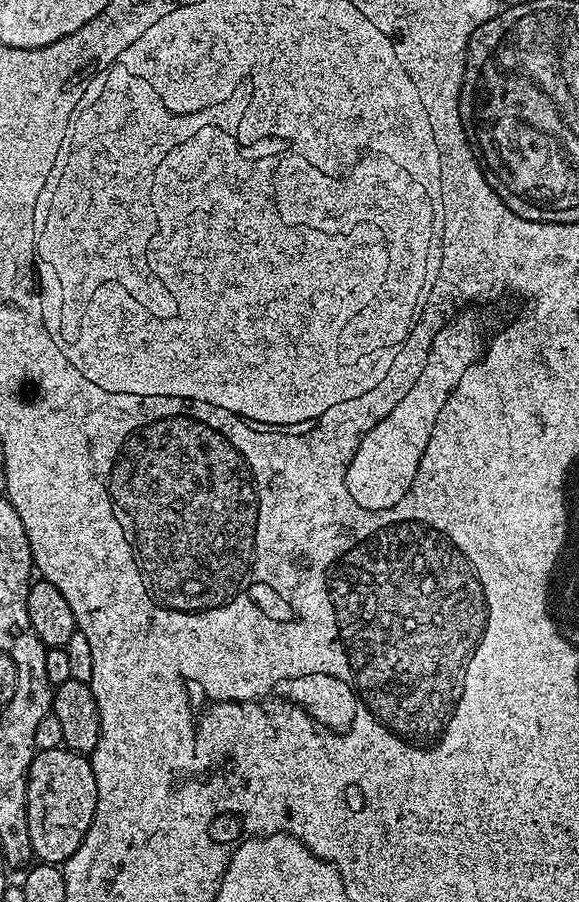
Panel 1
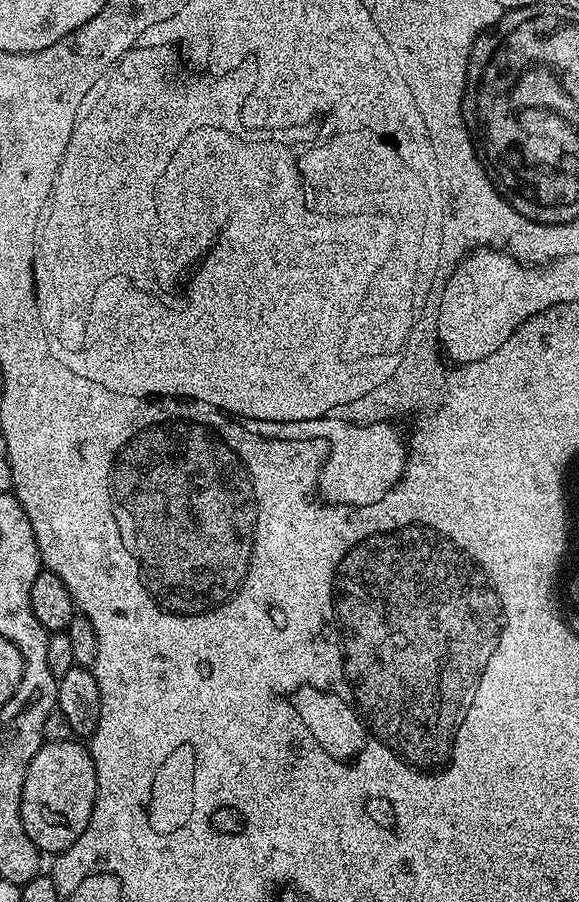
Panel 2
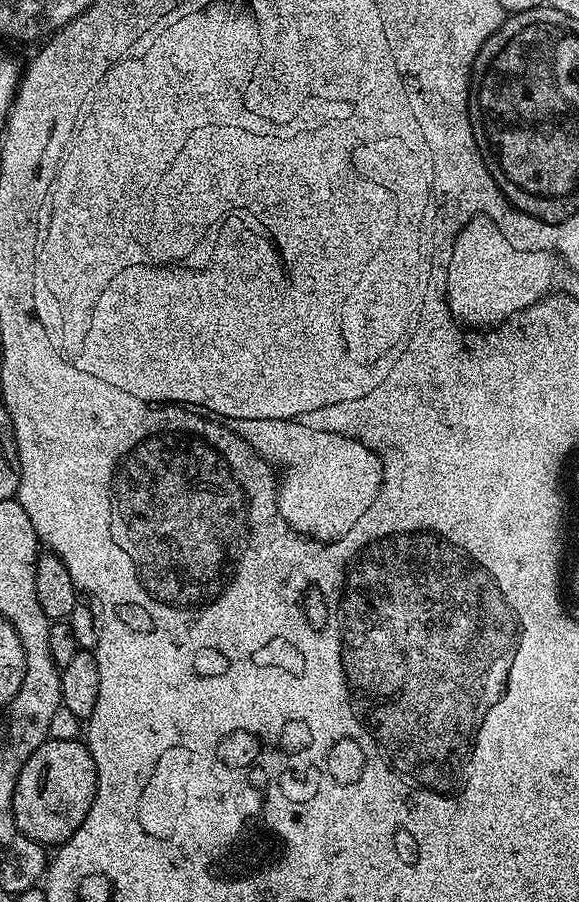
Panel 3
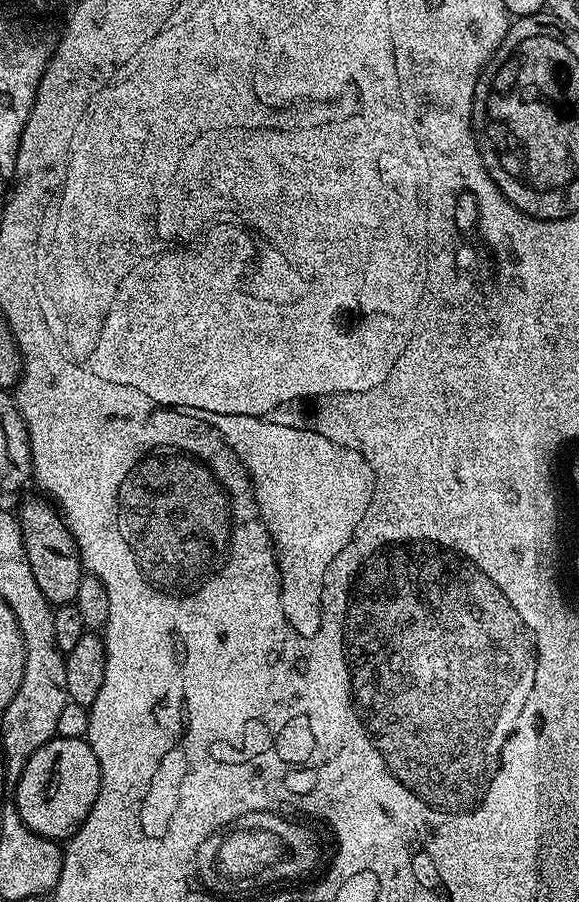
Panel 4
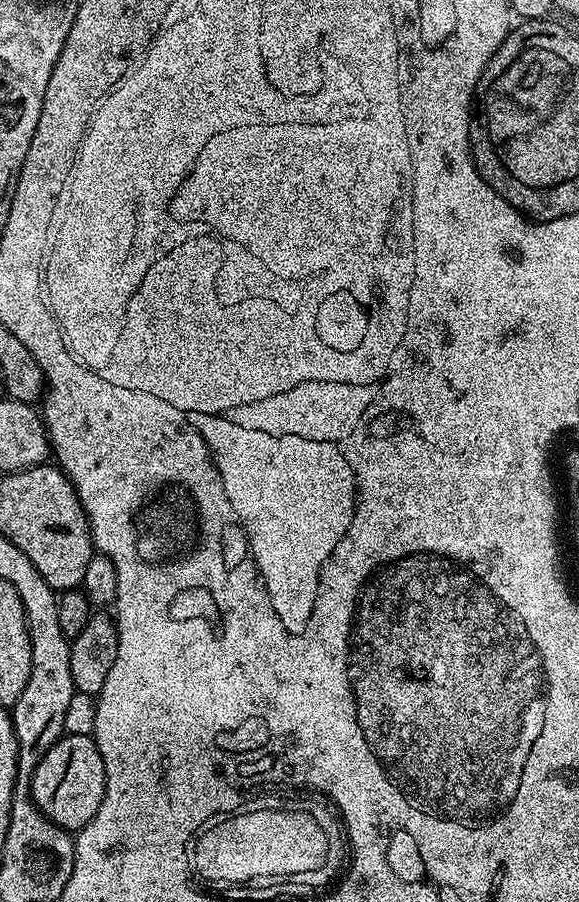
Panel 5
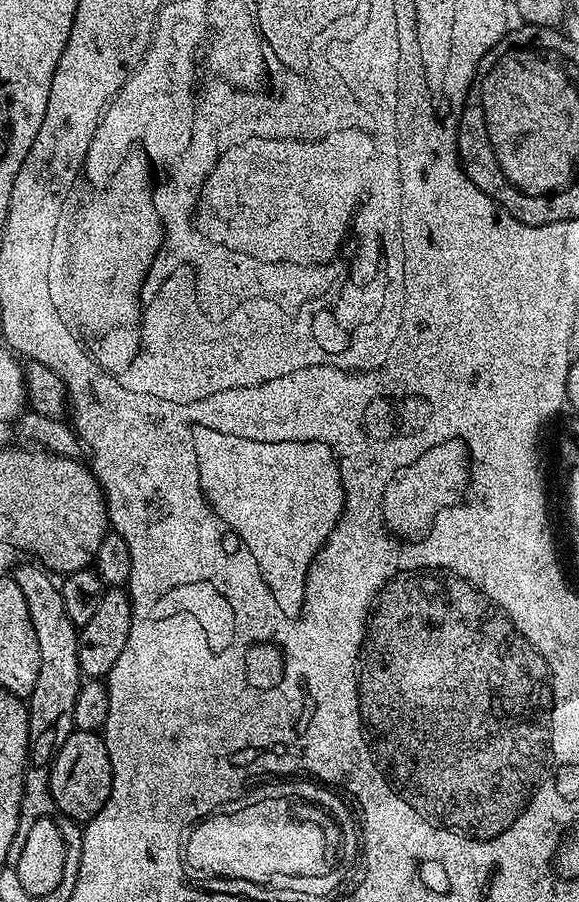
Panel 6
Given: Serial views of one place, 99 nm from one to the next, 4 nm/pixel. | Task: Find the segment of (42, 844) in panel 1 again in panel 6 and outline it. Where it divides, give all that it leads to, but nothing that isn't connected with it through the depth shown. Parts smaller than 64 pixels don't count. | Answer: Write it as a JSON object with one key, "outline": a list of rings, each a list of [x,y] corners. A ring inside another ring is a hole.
{"outline":[[[74,730],[50,761],[50,794],[56,803],[56,811],[77,822],[87,822],[102,810],[112,789],[110,754],[106,754],[106,742],[100,732]]]}

